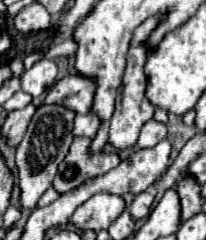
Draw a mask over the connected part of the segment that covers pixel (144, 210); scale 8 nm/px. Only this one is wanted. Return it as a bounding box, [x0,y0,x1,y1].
[129,191,153,219]

